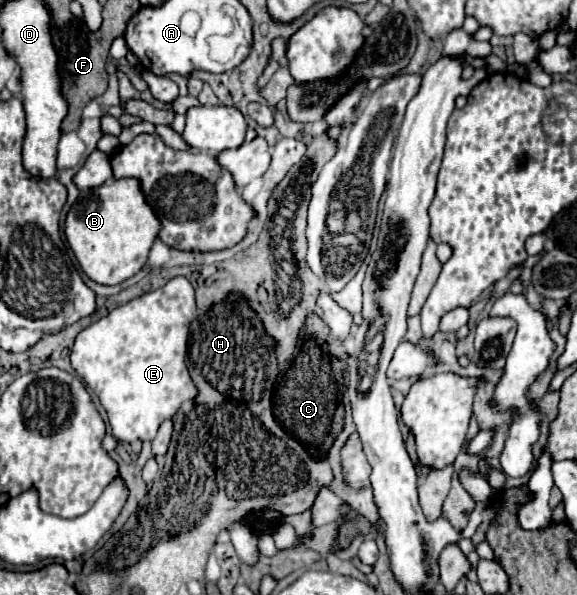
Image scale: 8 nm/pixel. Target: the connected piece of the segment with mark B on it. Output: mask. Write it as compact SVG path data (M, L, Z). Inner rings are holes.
M112 179L102 183L100 187L80 191L78 201L72 205L64 223L64 235L68 239L70 249L76 253L76 259L82 271L92 281L102 285L118 285L126 281L128 277L136 275L144 267L148 253L154 241L158 239L160 229L162 229L162 223L158 221L156 213L150 209L146 195L142 193L142 183L138 179Z

